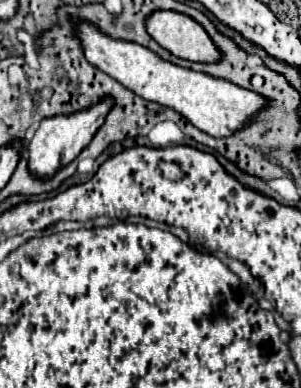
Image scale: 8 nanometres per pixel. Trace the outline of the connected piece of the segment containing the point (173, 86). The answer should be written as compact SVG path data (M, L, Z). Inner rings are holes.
M79 22L79 38L83 42L85 58L93 66L101 68L147 102L157 102L161 106L177 110L195 128L207 132L209 136L221 138L233 134L235 130L249 124L251 116L265 104L265 98L257 92L245 90L241 86L235 86L233 82L213 78L203 72L193 72L189 68L171 64L159 58L155 52L147 50L145 46L125 40L113 40L87 22Z

